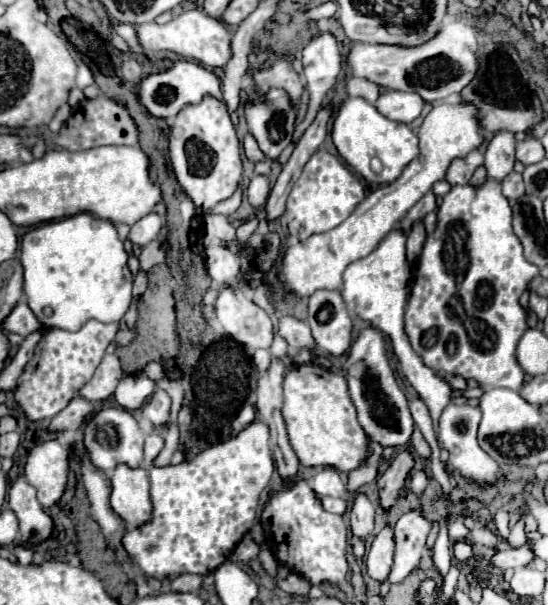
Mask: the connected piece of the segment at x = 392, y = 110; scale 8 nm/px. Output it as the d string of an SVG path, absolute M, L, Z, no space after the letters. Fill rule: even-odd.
M384 91L380 93L378 101L374 103L384 117L392 121L400 121L410 125L422 115L424 109L424 99L418 93L402 93L402 91Z

